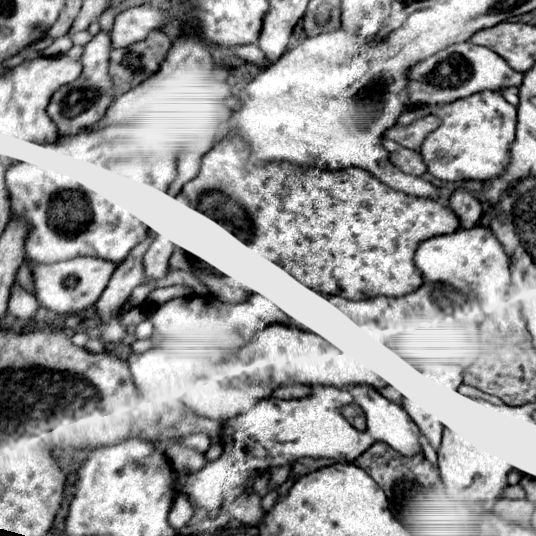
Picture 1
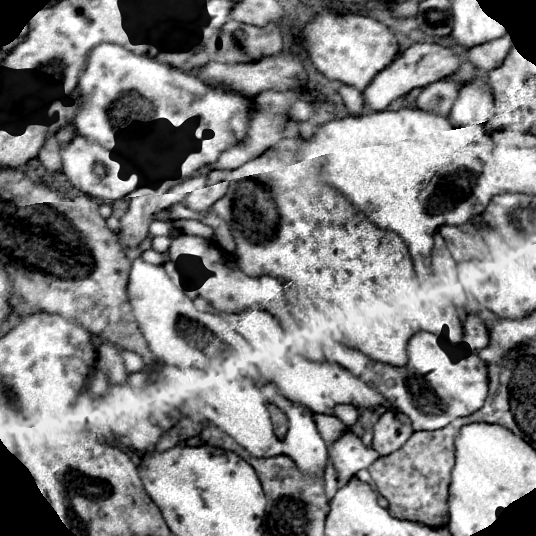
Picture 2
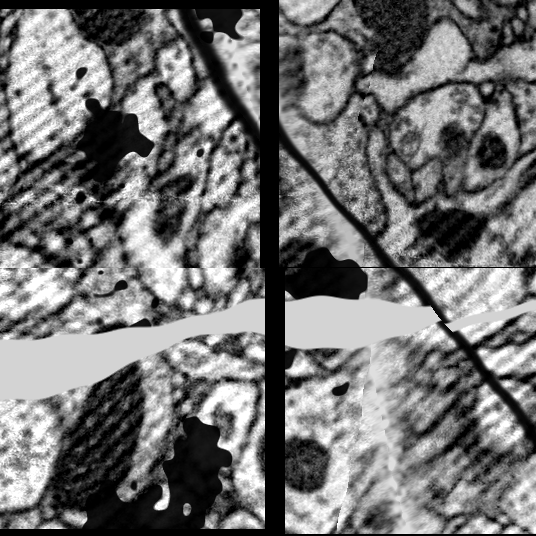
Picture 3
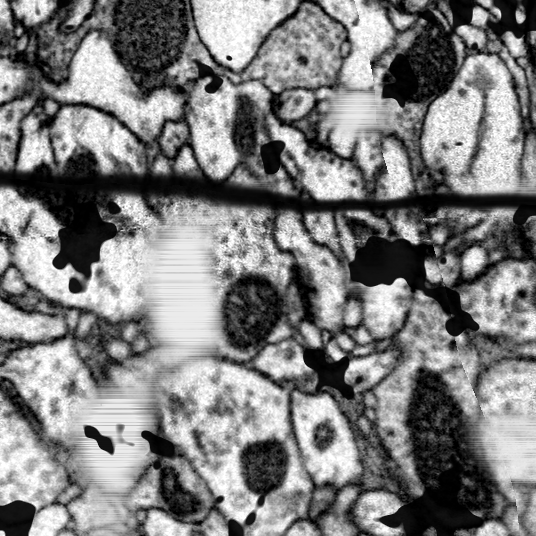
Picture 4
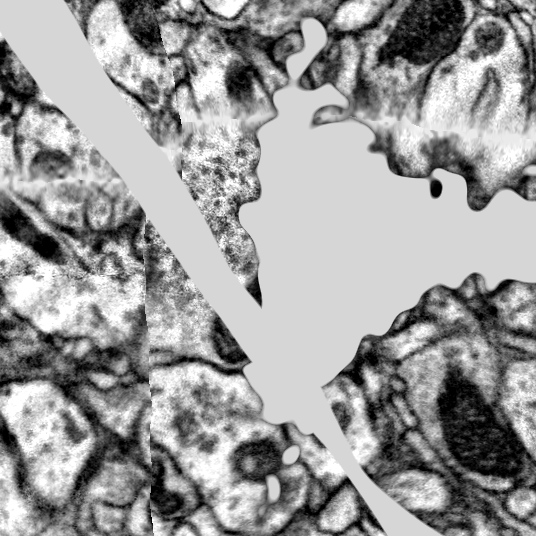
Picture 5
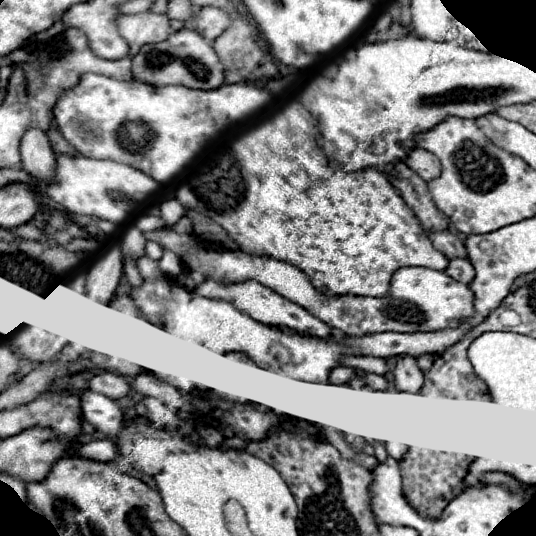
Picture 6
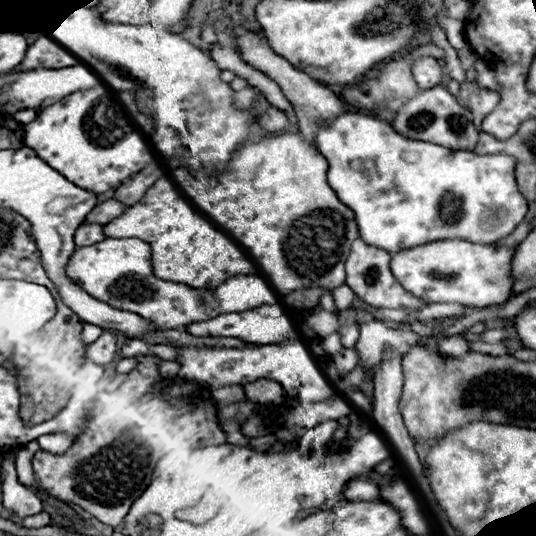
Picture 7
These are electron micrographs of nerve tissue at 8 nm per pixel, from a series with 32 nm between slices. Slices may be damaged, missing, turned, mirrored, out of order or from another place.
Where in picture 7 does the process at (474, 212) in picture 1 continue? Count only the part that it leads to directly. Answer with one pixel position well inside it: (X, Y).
(88, 233)

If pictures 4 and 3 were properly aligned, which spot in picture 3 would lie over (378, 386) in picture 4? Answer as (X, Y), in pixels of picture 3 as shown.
(169, 370)

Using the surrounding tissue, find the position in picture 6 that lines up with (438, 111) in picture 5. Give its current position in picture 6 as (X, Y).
(261, 482)

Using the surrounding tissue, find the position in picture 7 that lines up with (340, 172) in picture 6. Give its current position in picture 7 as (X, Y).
(205, 186)

